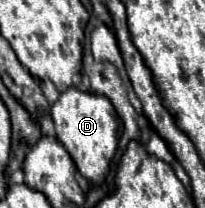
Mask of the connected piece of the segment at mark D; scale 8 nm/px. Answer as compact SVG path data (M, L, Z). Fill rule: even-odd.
M67 88L61 92L59 100L51 106L51 118L55 122L55 130L59 134L59 142L65 146L69 156L73 158L81 176L91 184L103 184L111 160L117 152L117 112L105 96L81 92L79 88Z

